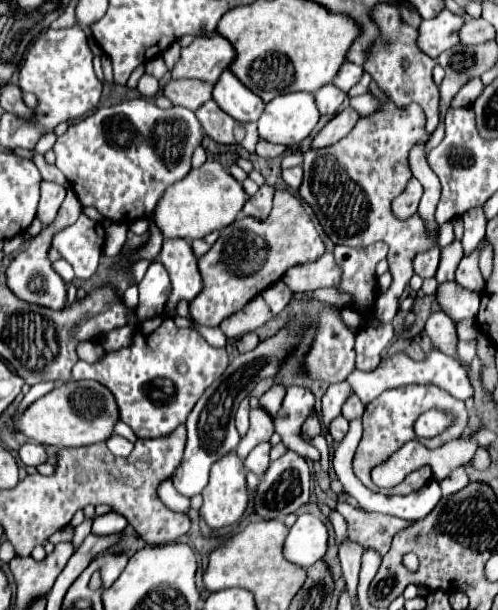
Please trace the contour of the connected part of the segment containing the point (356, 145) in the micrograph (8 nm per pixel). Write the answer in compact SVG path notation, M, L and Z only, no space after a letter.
M390 100L382 102L378 112L362 118L354 130L344 136L342 140L338 140L332 146L326 148L310 148L304 152L304 180L300 186L300 196L310 204L310 208L314 210L318 222L322 224L326 236L334 242L334 244L344 244L344 246L352 246L352 248L366 248L372 242L386 242L390 244L390 274L392 274L392 283L388 290L380 294L375 302L374 311L380 324L392 324L394 314L398 312L400 297L408 285L408 280L414 276L414 268L412 268L412 260L418 252L430 248L434 244L432 238L428 238L424 222L420 220L418 214L414 214L410 220L398 220L392 212L390 212L390 202L402 194L402 190L406 188L408 180L412 178L412 170L410 170L410 162L408 162L408 154L410 148L414 144L426 144L430 134L424 128L426 124L426 116L422 112L422 108L418 104L410 104L404 108L396 108Z

